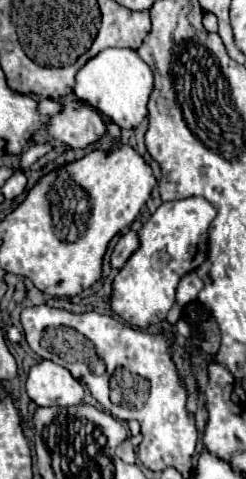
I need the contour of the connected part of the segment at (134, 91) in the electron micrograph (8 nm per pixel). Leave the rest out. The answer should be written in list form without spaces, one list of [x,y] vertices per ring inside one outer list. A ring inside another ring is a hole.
[[[106,49],[92,57],[76,75],[74,93],[80,101],[106,113],[116,125],[134,129],[146,117],[146,103],[154,87],[150,67],[138,57],[134,49]]]

